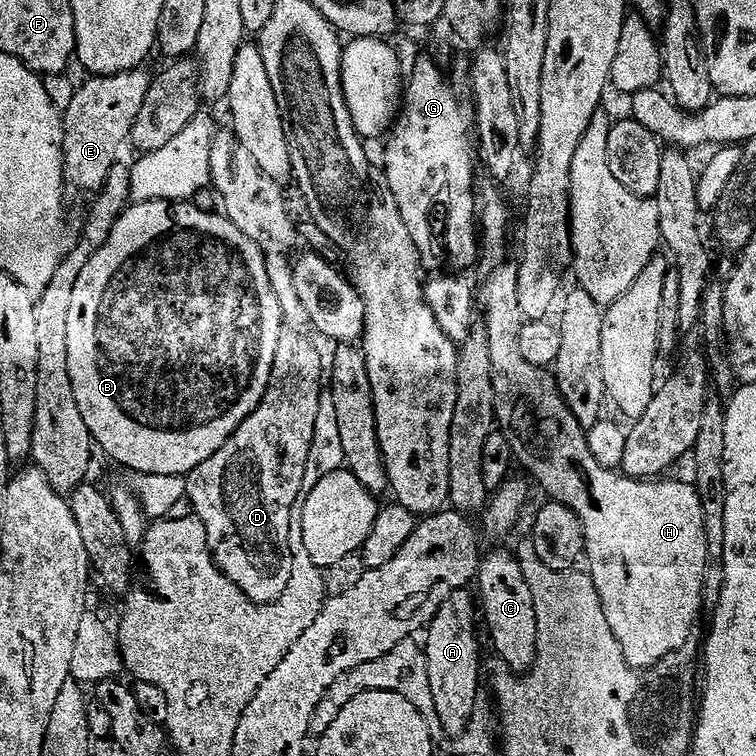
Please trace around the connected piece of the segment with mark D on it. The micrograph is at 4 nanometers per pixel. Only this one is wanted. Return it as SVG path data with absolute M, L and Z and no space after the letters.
M285 331L278 342L274 370L270 370L268 389L259 406L241 422L222 447L186 477L186 500L192 503L191 511L206 526L212 559L238 587L244 589L247 596L261 604L272 604L282 598L290 586L294 570L294 509L306 488L304 480L308 476L308 459L318 422L320 393L326 388L326 356L296 332L299 331Z

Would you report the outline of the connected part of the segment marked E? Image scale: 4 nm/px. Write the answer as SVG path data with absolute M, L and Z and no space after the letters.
M143 67L132 72L123 72L113 76L92 76L85 84L81 83L74 94L74 102L63 109L64 117L64 178L69 189L77 188L80 192L95 194L104 187L110 170L121 159L120 151L131 141L135 120L138 118L142 104L146 101L151 88L151 75L144 73Z

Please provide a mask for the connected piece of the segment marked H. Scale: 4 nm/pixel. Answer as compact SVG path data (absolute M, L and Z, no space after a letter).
M481 187L478 192L478 236L482 241L482 264L484 260L484 308L488 311L483 323L488 330L490 338L490 364L492 366L492 377L494 378L494 394L496 395L496 422L499 431L503 432L504 437L510 442L512 455L517 461L520 460L528 467L527 475L533 481L537 480L546 491L549 492L551 499L558 504L564 504L570 510L574 510L580 521L584 523L584 550L586 553L587 571L592 577L594 586L598 590L598 598L602 598L602 610L606 610L606 622L610 622L610 630L614 630L614 638L618 638L618 646L622 646L622 654L626 654L626 662L630 662L632 668L647 670L655 668L656 663L666 654L674 654L674 650L682 650L688 640L693 639L696 628L696 619L704 608L704 580L710 575L708 571L708 543L706 542L706 522L704 521L704 511L700 495L696 492L695 483L688 482L683 484L680 480L668 480L672 478L653 478L650 480L635 480L633 476L625 476L623 471L614 468L604 468L590 454L588 437L586 430L574 418L574 414L566 406L564 399L560 397L560 387L556 385L555 375L549 369L539 368L522 356L522 346L520 345L520 331L524 329L526 317L520 303L518 302L518 274L519 267L515 263L508 261L508 208L504 205L504 200L500 197L499 187Z

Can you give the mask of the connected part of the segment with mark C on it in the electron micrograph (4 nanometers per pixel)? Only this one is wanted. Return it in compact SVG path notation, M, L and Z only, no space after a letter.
M511 551L492 552L480 561L478 573L478 600L482 605L482 616L488 622L488 628L492 631L492 644L496 652L505 660L507 667L516 674L527 674L534 666L538 654L538 614L534 610L534 594L530 582L526 582L526 574L522 570L519 560Z

